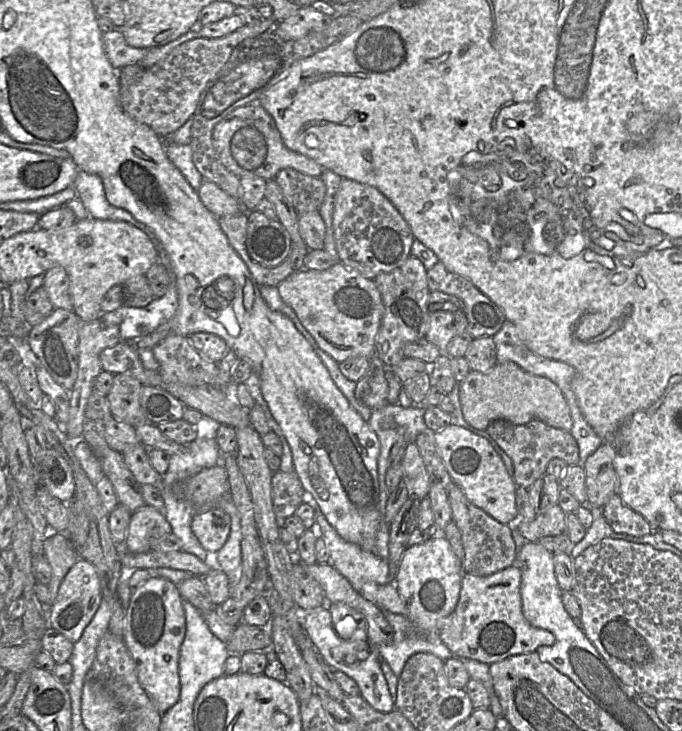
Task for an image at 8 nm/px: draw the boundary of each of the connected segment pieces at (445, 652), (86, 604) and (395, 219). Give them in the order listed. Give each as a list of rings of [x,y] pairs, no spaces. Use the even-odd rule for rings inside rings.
[[[382,610],[385,618],[393,629],[393,639],[390,643],[377,646],[378,654],[389,665],[398,677],[407,659],[416,653],[430,653],[443,661],[453,656],[449,648],[439,638],[437,631],[419,632],[402,614]]]
[[[80,558],[62,580],[56,599],[49,608],[49,627],[59,631],[72,643],[77,642],[98,610],[102,597],[95,566]]]
[[[342,178],[335,196],[333,229],[339,262],[368,279],[401,266],[411,255],[413,233],[394,205],[375,187]]]

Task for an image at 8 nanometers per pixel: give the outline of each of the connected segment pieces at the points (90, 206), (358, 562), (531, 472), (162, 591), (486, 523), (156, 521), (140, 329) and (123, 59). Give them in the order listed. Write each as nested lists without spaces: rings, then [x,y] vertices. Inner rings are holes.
[[[79,171],[72,185],[77,197],[89,212],[89,217],[99,220],[124,221],[145,232],[145,225],[137,221],[128,211],[111,205],[105,194],[101,177]]]
[[[313,503],[316,522],[312,530],[321,535],[327,543],[329,562],[350,582],[357,592],[368,582],[380,585],[391,583],[388,559],[362,549],[344,540],[327,521],[319,506]]]
[[[494,420],[488,425],[486,432],[511,458],[514,466],[514,481],[517,486],[529,488],[538,478],[547,474],[548,463],[553,458],[559,458],[568,465],[579,463],[578,443],[571,433],[552,427],[540,420],[532,420],[526,424]]]
[[[151,577],[132,591],[125,612],[123,640],[136,665],[138,680],[155,707],[165,713],[179,699],[179,655],[186,633],[183,598],[178,586],[162,577]]]
[[[453,482],[450,485],[447,493],[452,511],[452,520],[461,533],[464,550],[464,572],[476,576],[487,576],[515,564],[517,548],[512,529],[508,524],[500,523],[471,503],[456,483]]]
[[[143,505],[132,512],[122,551],[144,553],[151,550],[152,541],[172,533],[163,511]]]
[[[171,273],[171,282],[164,296],[155,298],[143,308],[124,304],[120,307],[122,321],[119,325],[122,341],[136,342],[143,336],[154,332],[160,325],[169,321],[178,308],[176,275]]]
[[[118,28],[102,35],[106,55],[114,69],[134,65],[142,60],[149,48],[137,48],[128,45],[124,34]]]

